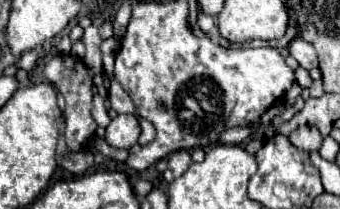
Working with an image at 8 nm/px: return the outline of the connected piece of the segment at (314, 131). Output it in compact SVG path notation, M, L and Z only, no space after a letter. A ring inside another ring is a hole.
M303 125L299 129L295 129L291 135L289 135L291 143L303 151L319 151L321 143L323 143L323 137L319 133L319 129L315 125Z

